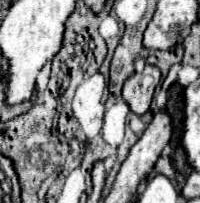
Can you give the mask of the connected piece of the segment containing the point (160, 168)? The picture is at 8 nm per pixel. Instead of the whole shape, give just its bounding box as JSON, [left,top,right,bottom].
[150,158,184,186]

